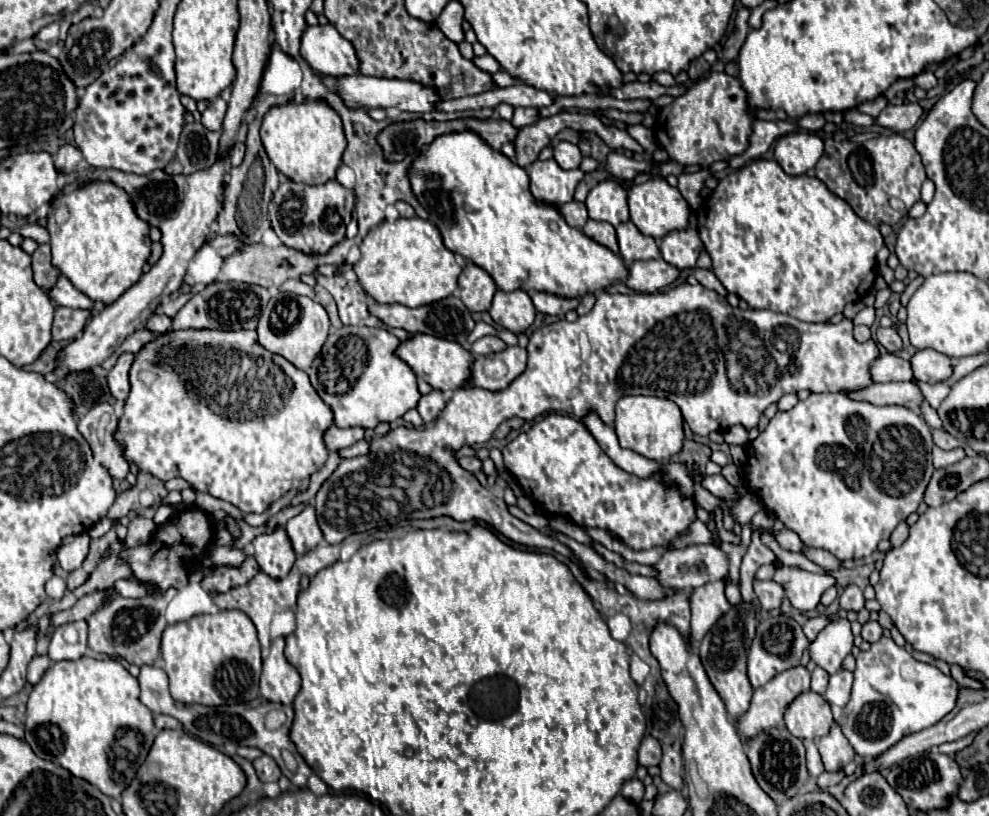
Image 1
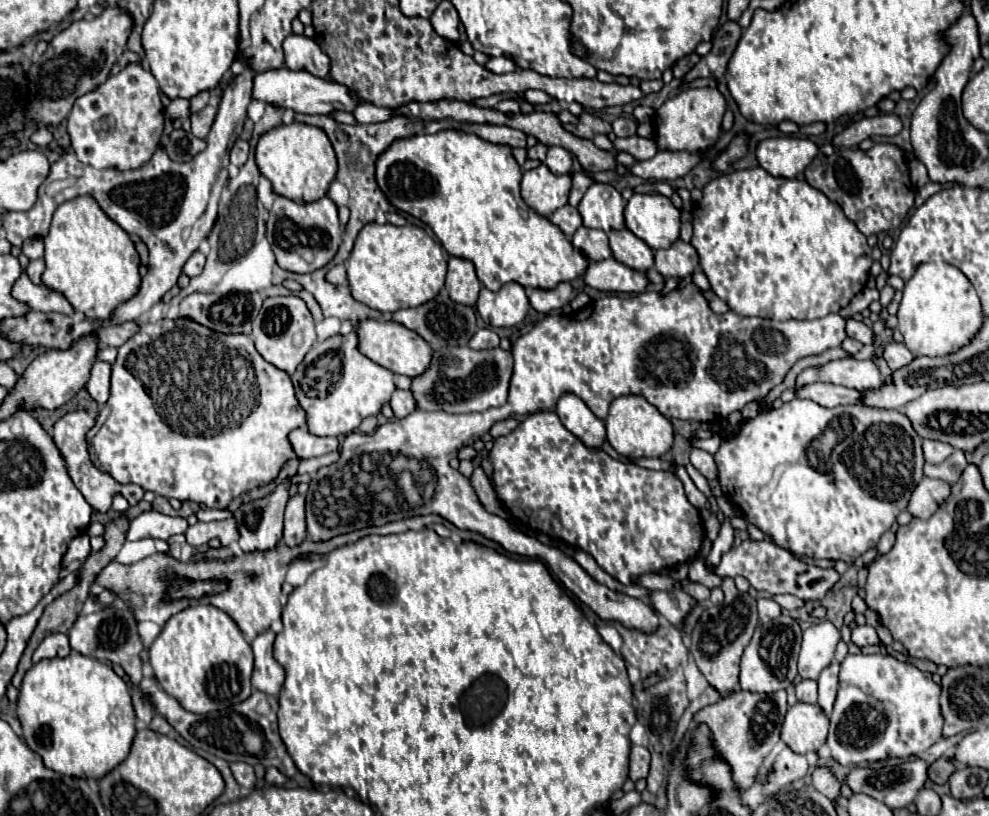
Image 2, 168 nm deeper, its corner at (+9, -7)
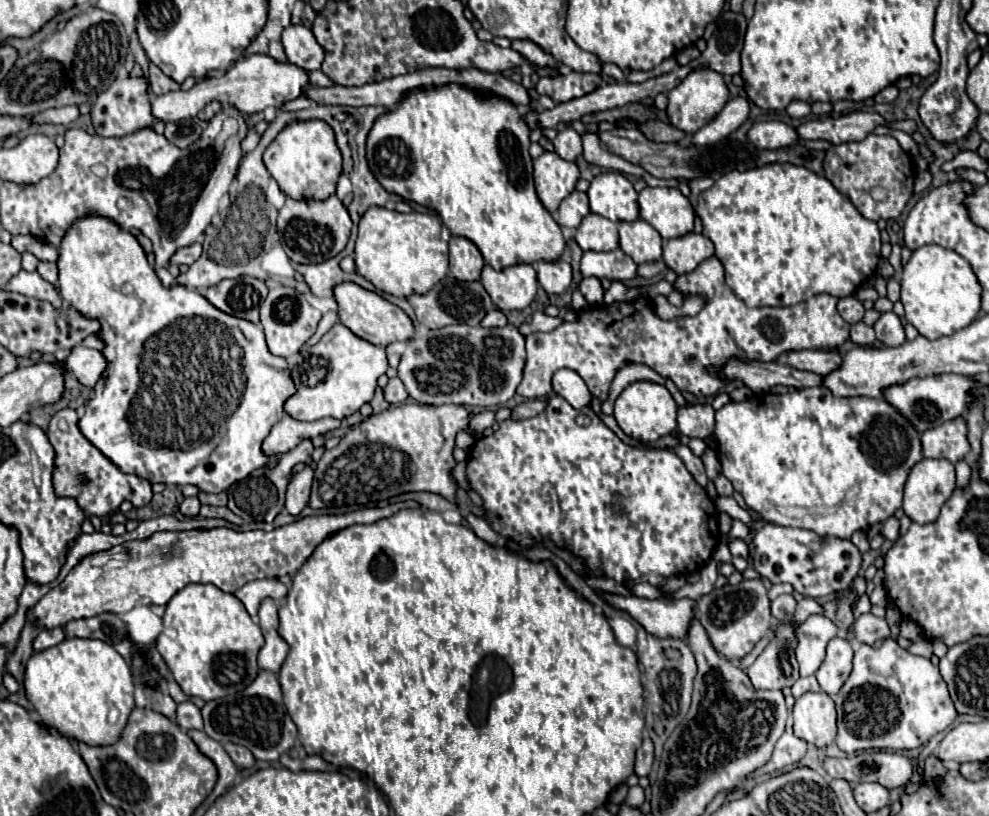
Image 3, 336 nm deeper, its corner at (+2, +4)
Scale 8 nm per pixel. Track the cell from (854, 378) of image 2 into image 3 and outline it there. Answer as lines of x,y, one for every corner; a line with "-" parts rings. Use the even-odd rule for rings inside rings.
798,350
780,356
782,364
790,364
798,370
810,370
826,376
842,364
842,354
838,350

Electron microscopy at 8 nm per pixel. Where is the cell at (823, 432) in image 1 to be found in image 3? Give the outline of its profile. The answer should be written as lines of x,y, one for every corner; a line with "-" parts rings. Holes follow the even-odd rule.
802,388
794,390
788,394
760,394
752,396
744,402
730,402
722,410
716,412
716,432
718,440
718,458
722,464
722,474
732,482
734,490
742,494
744,502
754,508
766,522
776,524
776,526
798,526
804,530
816,532
820,538
840,538
848,540
854,532
858,530
868,530
874,524
880,524
894,516
894,512
902,506
902,494
904,494
904,484
908,480
908,472
924,458
922,456
922,440
920,432
896,412
886,400
882,398
836,398
828,388

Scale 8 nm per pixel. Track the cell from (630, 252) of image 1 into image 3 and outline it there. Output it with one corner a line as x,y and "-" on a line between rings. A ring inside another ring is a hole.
642,218
620,222
620,248
636,262
650,262
662,258
662,236

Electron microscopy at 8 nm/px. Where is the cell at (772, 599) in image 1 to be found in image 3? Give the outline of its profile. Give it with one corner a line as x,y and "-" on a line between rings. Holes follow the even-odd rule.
780,594
776,600
772,600
772,616
782,620
784,616
792,614
796,606
796,600
790,594

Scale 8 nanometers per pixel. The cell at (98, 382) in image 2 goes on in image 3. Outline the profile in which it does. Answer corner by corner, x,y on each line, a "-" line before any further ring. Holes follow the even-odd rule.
86,346
72,348
66,356
66,368
88,388
96,386
96,380
104,376
104,354

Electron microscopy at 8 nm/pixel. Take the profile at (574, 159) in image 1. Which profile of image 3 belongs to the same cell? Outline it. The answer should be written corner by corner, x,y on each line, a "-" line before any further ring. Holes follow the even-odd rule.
572,128
560,130
558,136
554,138
554,148
556,148
556,154
560,158
564,158
568,162
574,162
582,154
582,138

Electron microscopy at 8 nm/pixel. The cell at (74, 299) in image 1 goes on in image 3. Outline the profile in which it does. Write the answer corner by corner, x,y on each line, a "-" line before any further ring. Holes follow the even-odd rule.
20,270
8,284
6,284
6,290
8,292
18,292
18,294
24,294
24,296
32,296
32,298
38,298
38,300
46,300
50,302
54,308
62,308
64,306
64,300
60,298
58,290
48,284
38,272
26,272
26,270

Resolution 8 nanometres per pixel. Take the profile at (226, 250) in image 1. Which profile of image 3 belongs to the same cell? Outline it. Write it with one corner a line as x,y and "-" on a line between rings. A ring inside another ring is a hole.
196,242
196,244
192,244
192,246
180,248
180,250
172,256
172,262
174,262
174,264
186,264
186,266
192,266
192,264
200,258
200,252
202,252
202,244

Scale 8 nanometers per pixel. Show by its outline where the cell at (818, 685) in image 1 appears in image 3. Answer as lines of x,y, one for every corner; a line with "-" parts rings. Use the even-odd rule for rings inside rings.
806,676
806,678
798,678
796,680
796,684
792,686
792,696
798,698
804,692
818,692
818,690
820,690
820,686
816,682
816,676

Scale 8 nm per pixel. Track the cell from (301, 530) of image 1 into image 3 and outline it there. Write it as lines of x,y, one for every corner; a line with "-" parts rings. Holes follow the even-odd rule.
304,468
302,472
294,474
292,482
288,484
286,492
286,510
292,516
300,516
300,512
308,506
310,486
312,486
312,468

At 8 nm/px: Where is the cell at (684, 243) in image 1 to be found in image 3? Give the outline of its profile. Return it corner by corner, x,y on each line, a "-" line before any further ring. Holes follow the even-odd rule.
686,234
664,242
664,262
678,276
692,272
702,260
714,254
714,244
702,234

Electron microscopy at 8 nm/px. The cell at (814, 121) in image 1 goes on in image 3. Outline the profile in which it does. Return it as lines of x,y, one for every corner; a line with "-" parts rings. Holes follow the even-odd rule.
792,102
786,108
786,112
788,112
790,118
804,118
804,116
810,114
810,104
806,104
806,102

